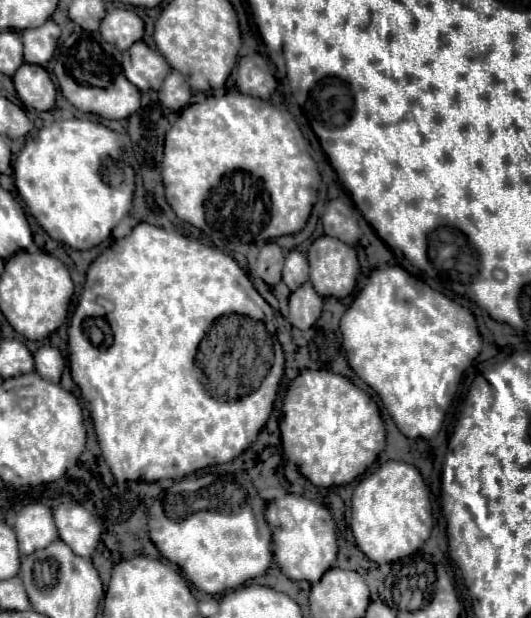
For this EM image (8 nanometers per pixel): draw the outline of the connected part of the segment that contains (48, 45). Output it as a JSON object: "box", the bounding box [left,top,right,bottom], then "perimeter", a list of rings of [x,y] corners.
{"box":[22,20,60,66],"perimeter":[[[48,20],[40,28],[24,30],[22,42],[24,42],[24,60],[28,64],[40,64],[46,66],[46,62],[52,58],[56,50],[56,42],[60,38],[60,28]]]}

